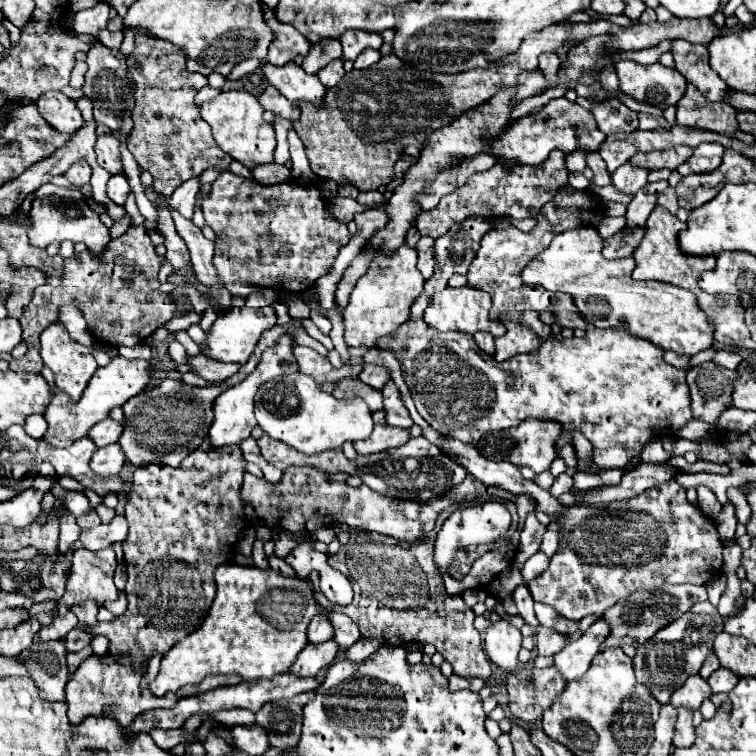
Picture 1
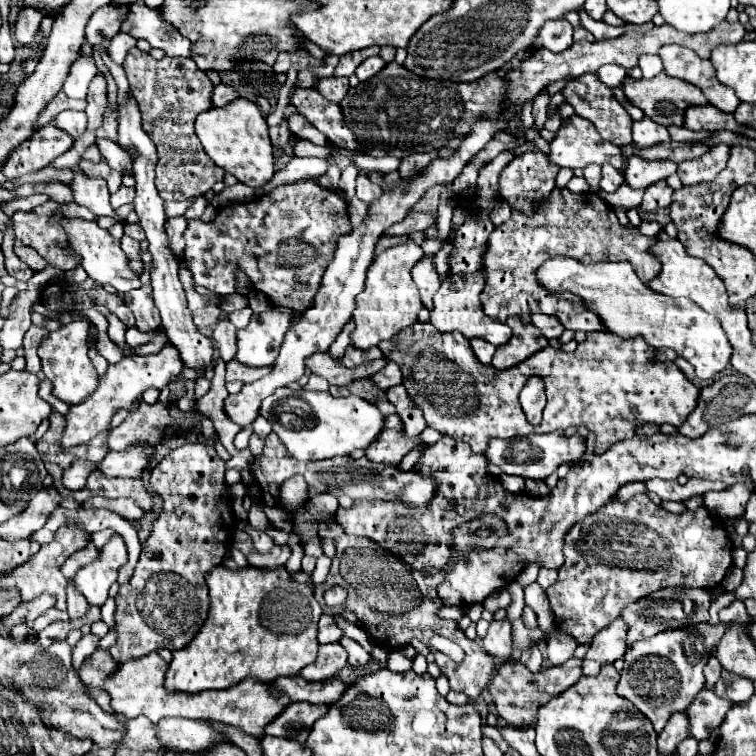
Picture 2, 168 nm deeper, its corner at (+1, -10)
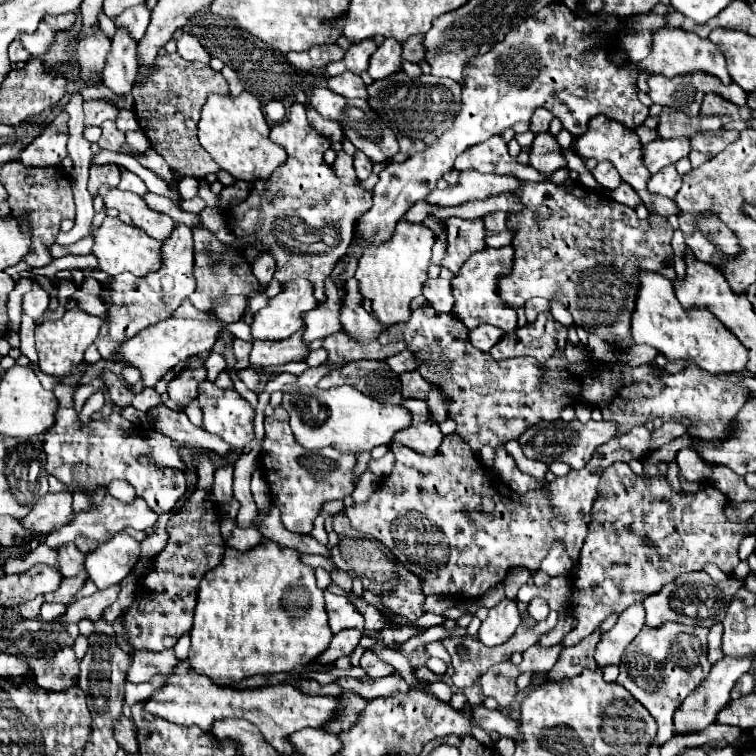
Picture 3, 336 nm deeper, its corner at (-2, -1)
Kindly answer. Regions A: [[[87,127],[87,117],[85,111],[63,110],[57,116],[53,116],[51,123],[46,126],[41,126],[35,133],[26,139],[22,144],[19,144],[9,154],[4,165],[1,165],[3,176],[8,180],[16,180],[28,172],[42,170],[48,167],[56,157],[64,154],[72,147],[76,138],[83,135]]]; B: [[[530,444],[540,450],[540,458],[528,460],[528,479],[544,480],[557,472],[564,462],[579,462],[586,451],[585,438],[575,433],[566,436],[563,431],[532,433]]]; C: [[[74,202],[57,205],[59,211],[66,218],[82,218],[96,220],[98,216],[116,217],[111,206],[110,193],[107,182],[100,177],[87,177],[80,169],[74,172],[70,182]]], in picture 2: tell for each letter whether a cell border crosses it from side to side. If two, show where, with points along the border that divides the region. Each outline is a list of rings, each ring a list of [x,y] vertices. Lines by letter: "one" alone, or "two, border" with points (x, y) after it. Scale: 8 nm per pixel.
A: two, border (50, 124), (59, 127), (65, 133), (75, 138)
B: one
C: two, border (74, 202), (87, 207), (97, 216)

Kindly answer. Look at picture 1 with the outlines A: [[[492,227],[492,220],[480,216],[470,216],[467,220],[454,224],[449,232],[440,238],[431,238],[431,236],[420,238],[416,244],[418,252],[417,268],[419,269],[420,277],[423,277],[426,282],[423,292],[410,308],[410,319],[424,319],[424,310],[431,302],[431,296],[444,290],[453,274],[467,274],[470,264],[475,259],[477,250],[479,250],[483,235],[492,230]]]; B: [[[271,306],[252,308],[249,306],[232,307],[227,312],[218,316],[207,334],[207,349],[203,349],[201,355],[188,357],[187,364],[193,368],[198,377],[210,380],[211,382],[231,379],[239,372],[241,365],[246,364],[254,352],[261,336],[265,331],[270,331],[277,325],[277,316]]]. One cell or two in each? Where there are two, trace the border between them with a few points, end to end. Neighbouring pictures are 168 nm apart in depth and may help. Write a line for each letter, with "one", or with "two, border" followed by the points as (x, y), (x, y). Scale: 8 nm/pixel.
A: two, border (436, 239), (434, 241), (436, 266), (433, 275), (426, 280)
B: two, border (201, 354), (223, 361), (237, 362), (240, 365)

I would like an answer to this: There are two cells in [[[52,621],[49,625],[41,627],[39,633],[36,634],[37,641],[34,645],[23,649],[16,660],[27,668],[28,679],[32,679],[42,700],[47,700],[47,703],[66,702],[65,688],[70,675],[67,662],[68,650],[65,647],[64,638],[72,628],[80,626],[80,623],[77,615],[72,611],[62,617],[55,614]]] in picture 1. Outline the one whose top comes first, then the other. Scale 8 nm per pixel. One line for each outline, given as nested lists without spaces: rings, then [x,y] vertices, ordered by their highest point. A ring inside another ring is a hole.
[[[72,611],[67,612],[62,617],[55,614],[53,622],[47,626],[42,626],[36,634],[37,642],[48,642],[48,640],[62,640],[72,628],[80,626],[77,615]]]
[[[62,639],[36,641],[32,647],[23,649],[16,660],[27,668],[28,679],[32,679],[40,698],[54,703],[66,702],[65,688],[70,680],[67,658]]]

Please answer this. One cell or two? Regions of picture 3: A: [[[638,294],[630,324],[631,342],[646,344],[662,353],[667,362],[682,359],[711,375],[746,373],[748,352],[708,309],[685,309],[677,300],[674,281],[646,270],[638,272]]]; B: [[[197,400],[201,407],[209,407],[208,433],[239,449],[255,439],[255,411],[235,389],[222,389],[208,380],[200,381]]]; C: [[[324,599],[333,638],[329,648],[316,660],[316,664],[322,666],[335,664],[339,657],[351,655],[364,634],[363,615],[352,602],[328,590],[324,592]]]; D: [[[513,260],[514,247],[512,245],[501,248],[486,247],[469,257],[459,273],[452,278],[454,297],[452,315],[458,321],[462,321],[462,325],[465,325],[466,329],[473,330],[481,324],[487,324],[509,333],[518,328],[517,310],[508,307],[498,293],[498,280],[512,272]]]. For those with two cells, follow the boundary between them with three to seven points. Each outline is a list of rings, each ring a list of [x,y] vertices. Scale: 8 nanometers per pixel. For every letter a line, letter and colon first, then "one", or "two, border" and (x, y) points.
A: one
B: one
C: two, border (363, 632), (357, 628), (344, 628), (333, 634)
D: one

